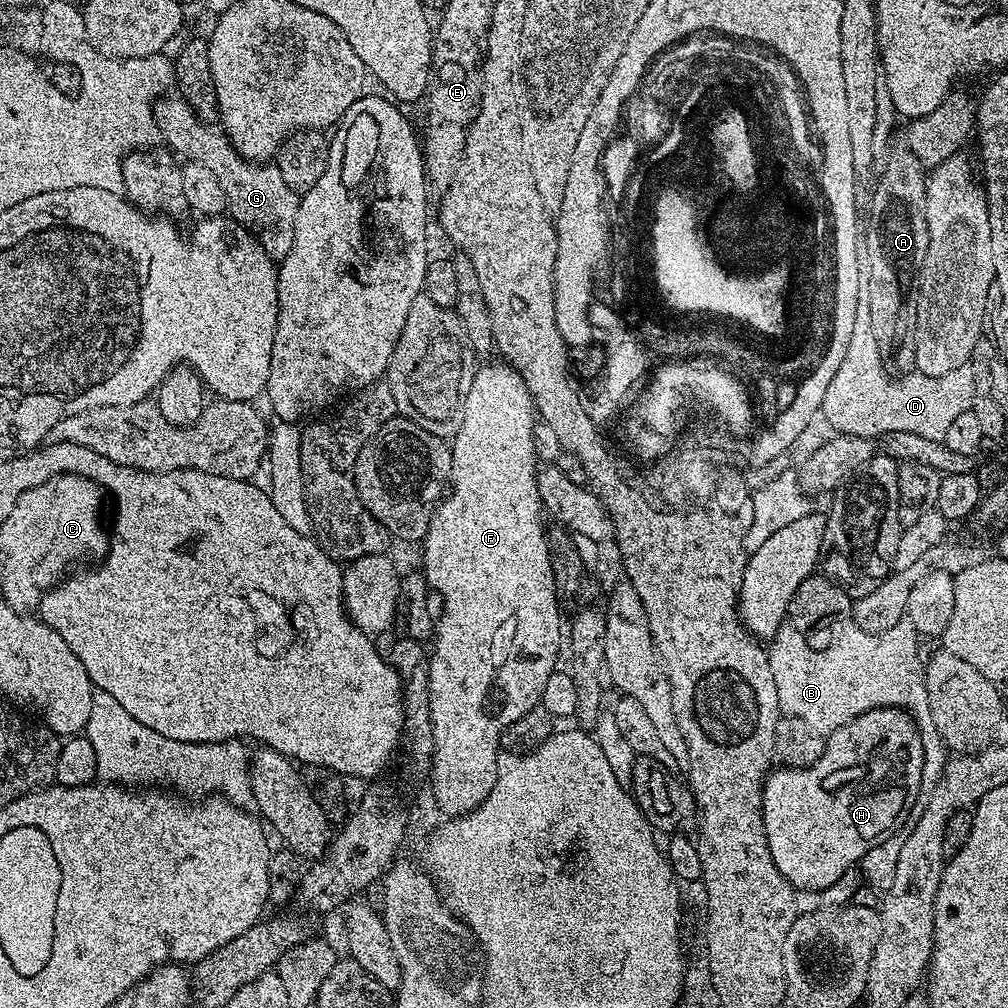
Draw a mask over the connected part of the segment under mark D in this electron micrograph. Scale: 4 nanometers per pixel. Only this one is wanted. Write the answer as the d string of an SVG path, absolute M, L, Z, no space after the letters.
M864 286L858 294L850 346L846 346L838 374L834 374L834 378L830 378L830 386L826 386L820 416L832 427L833 433L845 436L883 438L889 432L906 430L910 434L922 434L922 438L943 440L954 418L971 409L972 397L965 392L971 387L972 369L968 366L941 376L912 374L901 380L893 378L884 368L878 346L872 342L870 290Z

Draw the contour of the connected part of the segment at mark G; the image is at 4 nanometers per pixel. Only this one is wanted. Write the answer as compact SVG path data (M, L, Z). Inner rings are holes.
M165 94L155 101L156 130L173 153L202 162L218 178L226 194L227 215L241 224L266 250L273 262L284 260L294 246L294 222L298 218L300 196L282 179L272 162L253 162L238 154L219 127L202 122L178 94Z

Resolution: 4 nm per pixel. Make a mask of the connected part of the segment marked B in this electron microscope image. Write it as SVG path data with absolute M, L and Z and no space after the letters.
M906 618L878 634L848 626L833 644L825 648L811 648L804 640L807 640L805 633L785 622L771 637L772 648L767 649L781 713L802 718L802 722L814 731L827 734L875 708L907 710L916 722L923 746L920 796L927 798L933 792L937 778L944 772L948 750L930 714L915 626Z

